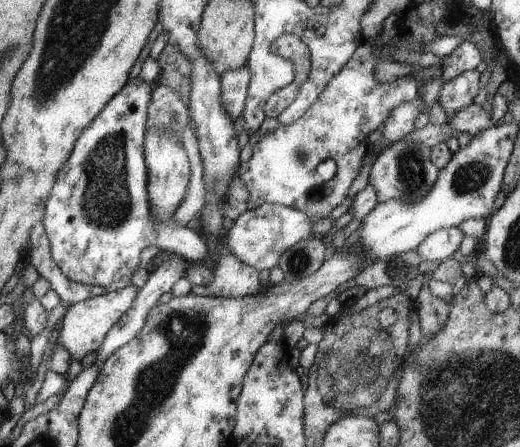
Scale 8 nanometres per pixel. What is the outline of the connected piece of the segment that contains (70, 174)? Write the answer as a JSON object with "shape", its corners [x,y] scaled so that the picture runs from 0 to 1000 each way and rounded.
{"shape":[[[267,170],[250,179],[210,230],[204,233],[202,246],[194,251],[181,266],[181,273],[171,284],[160,291],[160,300],[152,304],[150,318],[144,320],[142,338],[137,340],[135,356],[121,367],[119,383],[112,389],[112,400],[106,403],[106,416],[98,427],[98,438],[88,447],[88,490],[83,492],[87,519],[96,537],[96,564],[102,582],[110,586],[117,609],[140,626],[140,631],[162,638],[194,640],[202,649],[217,651],[229,644],[242,644],[252,638],[252,624],[260,617],[260,602],[269,586],[267,568],[283,555],[283,550],[302,550],[308,559],[321,559],[331,568],[344,568],[356,577],[362,591],[387,591],[402,579],[402,553],[398,541],[383,528],[379,519],[360,506],[340,501],[335,488],[321,488],[321,492],[306,492],[298,497],[298,485],[290,479],[290,456],[287,456],[287,434],[283,434],[283,369],[279,367],[277,347],[277,313],[283,289],[283,268],[287,266],[287,237],[296,210],[296,195],[300,188],[287,188],[275,183]]]}

